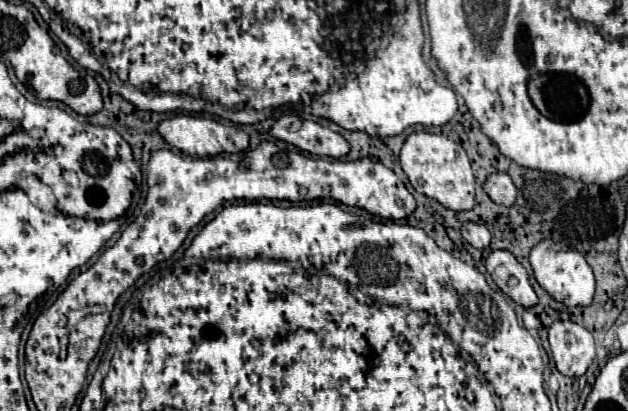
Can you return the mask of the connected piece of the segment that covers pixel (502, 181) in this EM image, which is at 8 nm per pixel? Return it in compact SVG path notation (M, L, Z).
M491 173L485 179L483 189L491 197L493 203L505 205L505 207L511 207L515 201L515 195L517 195L517 189L507 173Z

